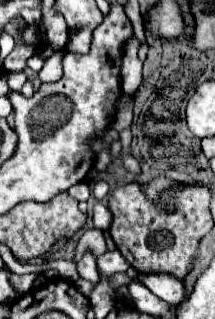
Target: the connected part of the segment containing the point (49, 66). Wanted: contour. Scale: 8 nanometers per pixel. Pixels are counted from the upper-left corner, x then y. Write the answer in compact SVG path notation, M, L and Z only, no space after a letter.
M55 51L43 65L43 69L39 71L39 79L45 83L45 81L57 81L63 73L61 69L61 57L63 57L65 51Z

